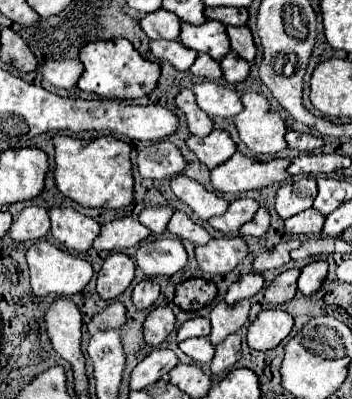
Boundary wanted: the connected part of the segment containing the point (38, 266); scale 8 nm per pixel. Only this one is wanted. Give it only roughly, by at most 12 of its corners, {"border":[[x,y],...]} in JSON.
{"border":[[48,241],[26,251],[36,297],[74,297],[92,265]]}

